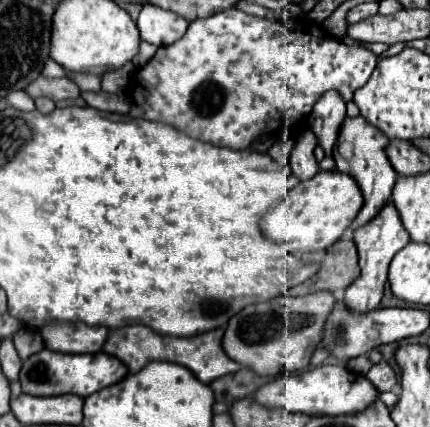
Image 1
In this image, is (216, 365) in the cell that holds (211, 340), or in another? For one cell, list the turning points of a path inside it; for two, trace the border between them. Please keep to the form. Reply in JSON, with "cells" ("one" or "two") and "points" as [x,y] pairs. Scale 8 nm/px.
{"cells":"one","points":[[213,353]]}

